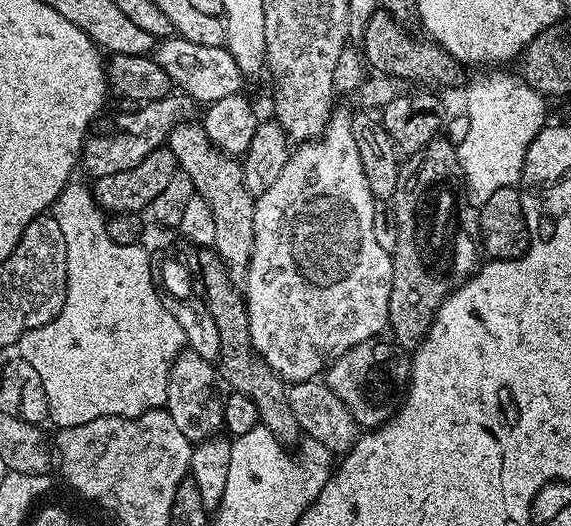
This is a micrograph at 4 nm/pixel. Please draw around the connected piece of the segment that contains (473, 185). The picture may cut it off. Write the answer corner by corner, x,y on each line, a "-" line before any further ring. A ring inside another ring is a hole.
514,73
480,79
467,89
464,114
468,119
468,133
463,140
456,143
456,150
460,179
464,184
465,194
474,202
474,205
486,203
488,197
496,193
496,189
518,186
524,169
524,157
528,153
528,145
532,145
534,138
543,127
547,126
546,103
547,100
541,93
530,88

